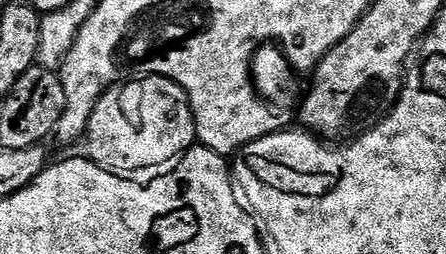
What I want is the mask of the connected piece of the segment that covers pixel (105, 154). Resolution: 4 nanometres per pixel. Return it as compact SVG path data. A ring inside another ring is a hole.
M145 74L140 78L133 78L112 89L107 89L104 96L97 101L89 117L84 146L86 145L88 151L87 158L103 169L113 173L133 173L132 171L154 167L158 169L164 163L171 164L190 149L196 140L195 121L191 115L187 93L174 80L164 76Z

